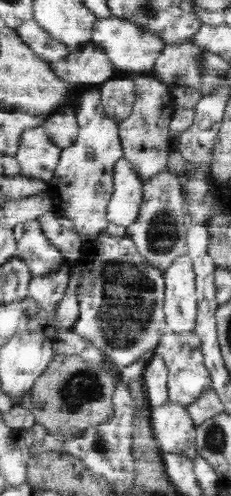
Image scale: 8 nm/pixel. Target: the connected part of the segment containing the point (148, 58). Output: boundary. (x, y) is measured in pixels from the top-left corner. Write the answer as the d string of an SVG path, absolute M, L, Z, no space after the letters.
M111 16L106 19L98 19L93 23L89 43L93 44L95 48L99 48L118 75L130 71L150 74L153 65L155 65L155 59L159 57L165 47L165 44L155 38L151 32L141 30L133 23Z

